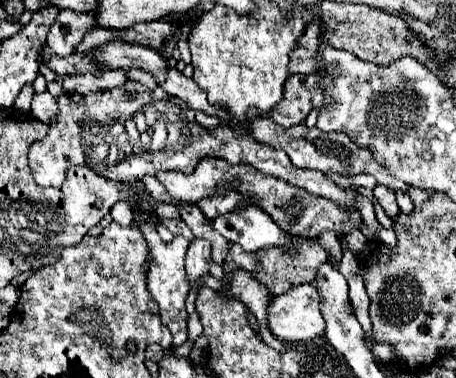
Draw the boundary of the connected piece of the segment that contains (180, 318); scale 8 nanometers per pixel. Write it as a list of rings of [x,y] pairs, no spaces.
[[[150,222],[142,223],[139,226],[146,243],[148,243],[148,251],[150,251],[150,259],[148,259],[148,291],[152,295],[152,299],[158,303],[160,309],[160,319],[162,323],[170,329],[172,337],[174,337],[174,347],[182,345],[186,341],[186,319],[188,313],[184,311],[184,303],[186,303],[186,295],[188,295],[188,277],[184,271],[184,257],[189,247],[189,242],[182,236],[176,236],[171,242],[164,243],[160,239],[160,235],[155,226]]]

